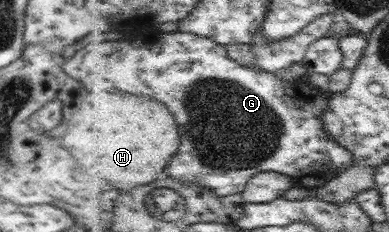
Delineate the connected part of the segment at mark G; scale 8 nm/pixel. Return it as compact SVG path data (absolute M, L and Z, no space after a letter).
M166 32L161 36L158 42L150 42L146 48L146 42L140 40L122 40L122 42L106 42L106 44L88 44L86 48L81 48L74 54L72 60L68 60L64 64L66 74L72 79L79 80L89 93L93 92L113 92L124 94L146 94L146 96L154 96L166 104L170 104L172 112L178 116L178 122L181 125L183 143L181 150L174 156L173 162L169 164L164 176L172 175L181 180L183 183L198 183L203 187L212 189L217 195L230 196L233 194L243 193L249 186L249 182L261 172L276 171L283 172L288 176L292 176L298 186L315 189L322 186L328 186L328 183L341 174L344 174L350 167L357 162L357 156L352 149L346 145L339 143L338 139L330 137L324 128L325 112L331 108L331 101L335 100L334 96L328 96L322 89L318 90L311 86L304 78L297 78L295 81L282 80L277 73L273 73L263 69L262 67L250 67L240 64L230 57L227 45L220 44L217 40L209 36L200 36L196 33L183 32Z

